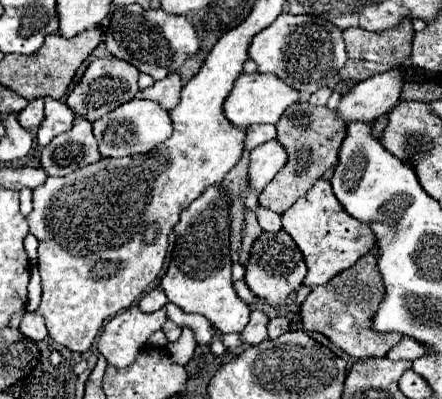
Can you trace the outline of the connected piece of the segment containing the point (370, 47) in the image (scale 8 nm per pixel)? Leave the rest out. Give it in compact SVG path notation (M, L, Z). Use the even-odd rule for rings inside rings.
M402 20L402 24L398 28L386 30L380 34L366 32L362 28L348 28L344 32L348 60L346 60L344 68L340 70L340 78L350 80L350 82L362 82L374 74L402 66L404 60L410 58L410 54L412 54L412 36L414 36L414 30L412 30L410 20Z

